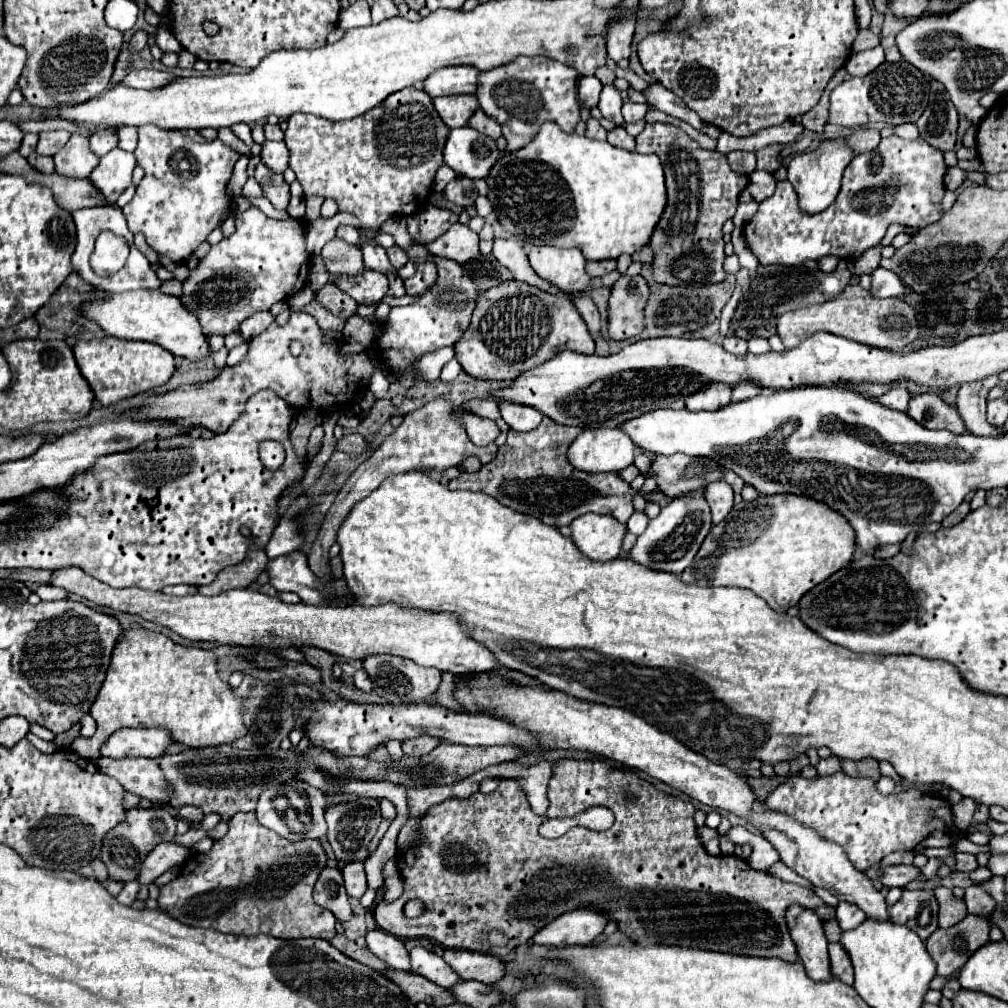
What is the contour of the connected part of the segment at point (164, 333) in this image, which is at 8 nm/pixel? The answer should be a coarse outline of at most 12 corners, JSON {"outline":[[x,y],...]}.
{"outline":[[162,291],[82,307],[106,335],[210,357],[198,317]]}

